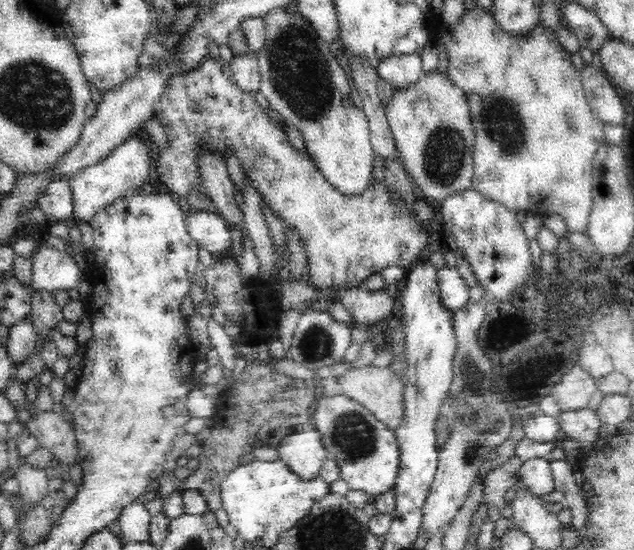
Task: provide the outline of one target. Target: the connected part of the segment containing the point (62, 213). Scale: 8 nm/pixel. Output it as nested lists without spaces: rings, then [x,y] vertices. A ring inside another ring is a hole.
[[[54,179],[36,197],[36,207],[42,209],[46,218],[54,222],[70,220],[72,216],[72,190],[69,180]]]

